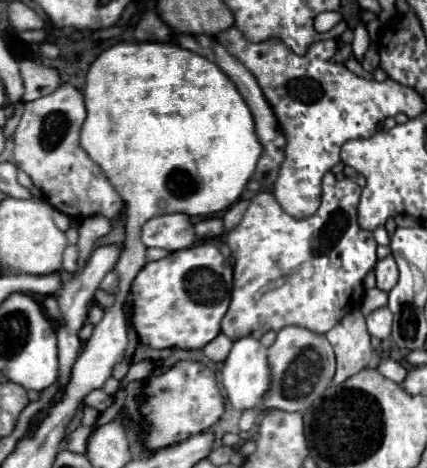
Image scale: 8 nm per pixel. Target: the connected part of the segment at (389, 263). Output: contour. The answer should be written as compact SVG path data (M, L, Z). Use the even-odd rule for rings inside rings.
M391 255L377 263L375 277L377 277L377 287L381 291L391 291L395 287L395 283L397 283L397 265L395 265Z

